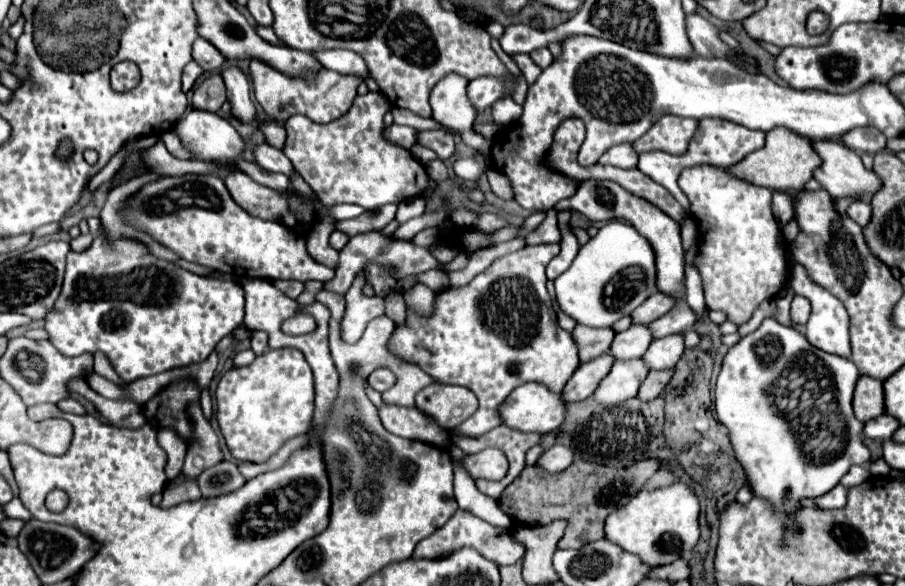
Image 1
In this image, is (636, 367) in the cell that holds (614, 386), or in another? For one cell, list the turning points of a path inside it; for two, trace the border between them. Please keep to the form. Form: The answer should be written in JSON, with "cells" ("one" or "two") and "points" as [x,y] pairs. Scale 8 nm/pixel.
{"cells":"one","points":[[624,375]]}

